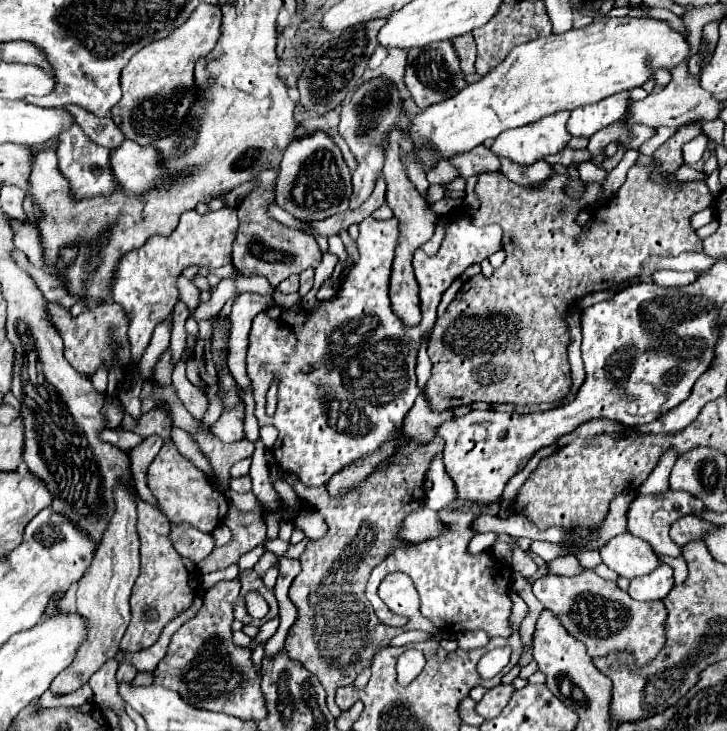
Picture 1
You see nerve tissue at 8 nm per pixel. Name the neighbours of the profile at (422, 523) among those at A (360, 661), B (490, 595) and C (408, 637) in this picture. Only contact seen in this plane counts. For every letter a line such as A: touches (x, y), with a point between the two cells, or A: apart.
A: touches (402, 525)
B: touches (438, 534)
C: apart

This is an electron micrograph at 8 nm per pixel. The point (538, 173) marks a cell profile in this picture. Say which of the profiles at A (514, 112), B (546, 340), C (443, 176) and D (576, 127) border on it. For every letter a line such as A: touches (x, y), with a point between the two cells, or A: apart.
A: apart
B: touches (523, 184)
C: apart
D: apart

